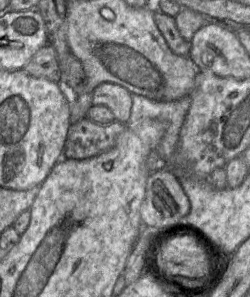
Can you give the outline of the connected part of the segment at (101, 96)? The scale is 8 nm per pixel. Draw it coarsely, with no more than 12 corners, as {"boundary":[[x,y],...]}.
{"boundary":[[103,82],[92,93],[92,105],[104,105],[115,121],[128,123],[132,94]]}

